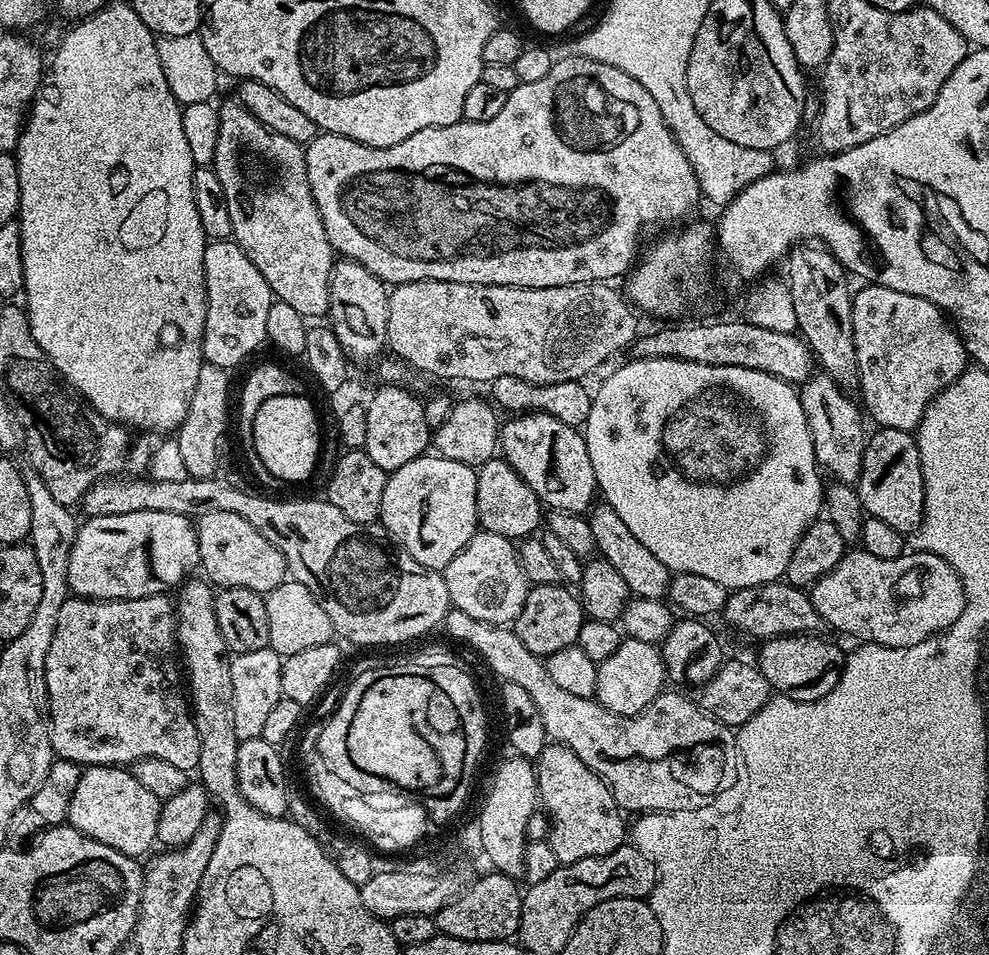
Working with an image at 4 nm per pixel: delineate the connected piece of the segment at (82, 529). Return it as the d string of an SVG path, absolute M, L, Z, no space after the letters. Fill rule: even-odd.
M131 512L88 516L85 521L76 529L68 567L68 586L77 597L90 600L137 600L143 596L158 596L167 593L167 588L175 589L189 575L188 568L195 569L200 563L196 524L182 514Z

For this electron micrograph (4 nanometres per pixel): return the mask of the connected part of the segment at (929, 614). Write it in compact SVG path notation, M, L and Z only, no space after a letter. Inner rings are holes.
M848 550L838 562L838 566L834 566L834 570L830 570L822 577L822 579L811 585L810 595L814 610L818 610L821 621L825 625L828 624L832 628L837 628L840 632L845 632L848 636L857 636L855 639L860 642L871 642L873 644L881 644L887 648L905 648L906 646L914 646L915 644L923 644L931 641L932 635L944 634L954 622L958 621L958 616L962 614L964 608L964 590L966 587L965 581L958 578L958 574L943 560L938 554L933 552L921 552L919 550L909 551L898 558L874 558L874 554L863 550Z

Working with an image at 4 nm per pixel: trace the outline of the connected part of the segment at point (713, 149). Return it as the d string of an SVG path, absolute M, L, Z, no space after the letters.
M684 114L682 118L672 118L668 128L672 131L672 137L678 142L678 146L686 154L698 178L700 195L705 201L709 200L712 204L723 206L733 200L746 186L773 171L772 152L738 146L738 142L729 142L727 138L722 138L722 134L714 134L706 126L706 122L702 122L700 116L699 118L688 118L688 116L690 114Z

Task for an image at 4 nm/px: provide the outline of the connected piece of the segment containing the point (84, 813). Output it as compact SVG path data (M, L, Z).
M94 764L81 771L78 786L74 789L74 798L70 798L67 823L82 834L86 834L122 854L140 858L143 857L143 852L151 853L153 851L152 844L157 843L156 831L158 830L158 814L161 803L159 798L150 794L150 790L146 790L146 786L142 786L142 782L138 782L138 778L132 776L127 767Z

